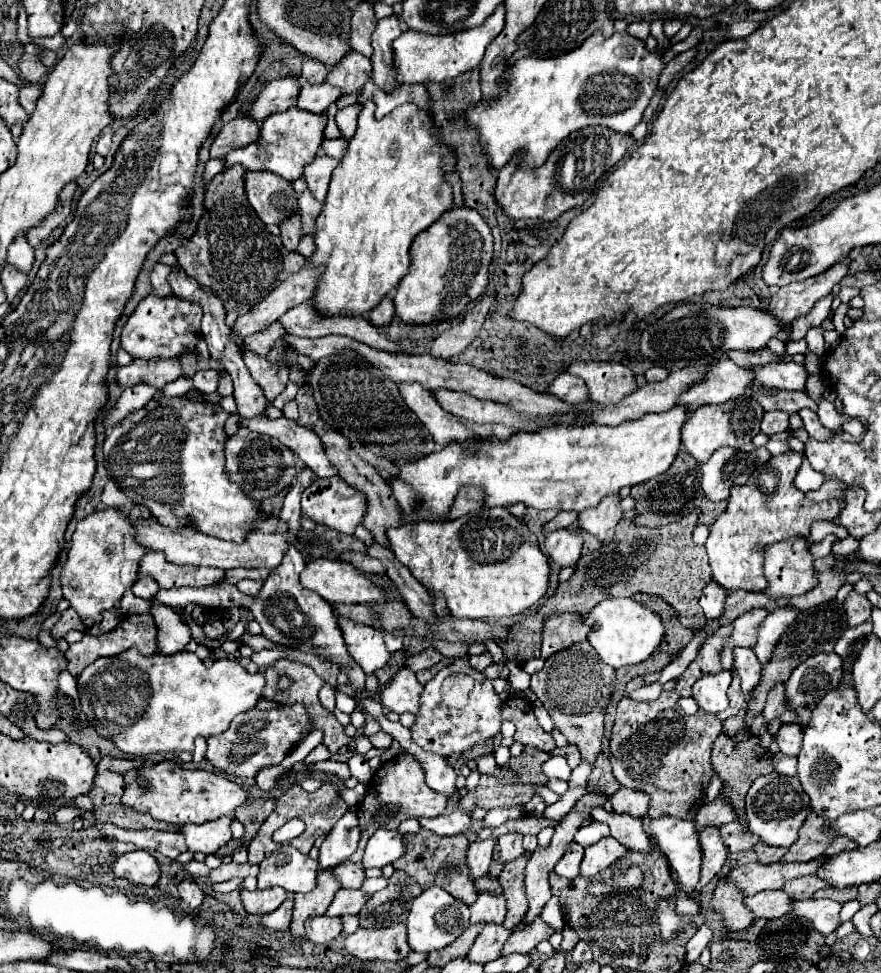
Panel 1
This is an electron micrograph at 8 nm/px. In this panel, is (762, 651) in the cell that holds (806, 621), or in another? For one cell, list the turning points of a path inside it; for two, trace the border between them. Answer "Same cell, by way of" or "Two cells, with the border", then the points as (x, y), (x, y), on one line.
Two cells, with the border (762, 663), (770, 660), (774, 645), (777, 644), (782, 633), (795, 621), (798, 611)

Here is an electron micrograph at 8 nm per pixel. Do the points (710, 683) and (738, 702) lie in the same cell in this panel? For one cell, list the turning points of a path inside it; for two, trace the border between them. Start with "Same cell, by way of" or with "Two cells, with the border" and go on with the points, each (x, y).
Two cells, with the border (716, 715), (719, 712), (725, 711), (728, 708), (729, 699), (727, 696), (727, 692), (729, 686), (731, 685), (731, 682), (733, 681), (734, 675)

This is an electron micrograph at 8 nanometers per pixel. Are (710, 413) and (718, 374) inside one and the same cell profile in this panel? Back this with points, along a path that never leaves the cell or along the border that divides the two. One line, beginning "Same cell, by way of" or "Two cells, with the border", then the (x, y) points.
Two cells, with the border (688, 415), (691, 415), (691, 412), (694, 412), (699, 406), (704, 406), (705, 404), (724, 404), (729, 400), (736, 400), (748, 394)

